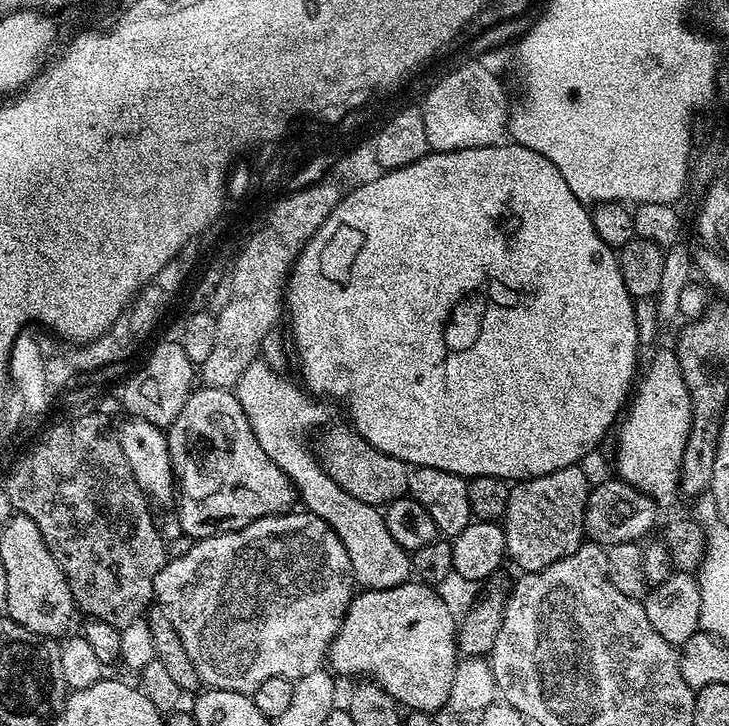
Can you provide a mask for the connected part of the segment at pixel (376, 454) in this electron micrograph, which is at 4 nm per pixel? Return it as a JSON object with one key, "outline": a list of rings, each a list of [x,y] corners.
{"outline":[[[347,423],[344,424],[323,429],[324,449],[318,452],[318,456],[320,466],[326,475],[334,478],[334,482],[338,482],[338,486],[346,490],[346,494],[354,494],[358,502],[387,506],[405,495],[408,491],[409,465],[370,446],[370,442],[366,442],[366,438],[362,438],[360,432]]]}

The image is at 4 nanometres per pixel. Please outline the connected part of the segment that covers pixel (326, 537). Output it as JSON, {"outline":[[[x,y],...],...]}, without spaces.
{"outline":[[[289,510],[279,516],[267,516],[258,522],[250,522],[237,532],[223,532],[205,540],[195,541],[181,556],[176,556],[165,563],[154,580],[155,603],[170,618],[174,630],[178,630],[178,638],[182,638],[182,646],[186,646],[186,654],[190,654],[190,662],[194,662],[194,670],[198,670],[201,681],[208,688],[221,688],[231,692],[251,694],[266,682],[266,678],[286,678],[290,681],[302,679],[306,674],[318,671],[329,655],[334,638],[342,626],[344,616],[352,604],[354,595],[354,577],[350,566],[350,554],[346,554],[346,546],[338,538],[336,531],[326,521],[307,510]]]}

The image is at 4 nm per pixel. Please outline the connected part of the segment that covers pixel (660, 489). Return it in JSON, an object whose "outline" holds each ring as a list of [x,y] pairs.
{"outline":[[[671,347],[660,348],[649,358],[648,369],[645,372],[643,369],[630,407],[618,428],[620,445],[616,448],[616,468],[620,471],[617,472],[619,479],[633,484],[657,502],[663,501],[663,496],[672,491],[675,493],[680,482],[682,454],[691,429],[692,399],[686,390],[678,358]]]}

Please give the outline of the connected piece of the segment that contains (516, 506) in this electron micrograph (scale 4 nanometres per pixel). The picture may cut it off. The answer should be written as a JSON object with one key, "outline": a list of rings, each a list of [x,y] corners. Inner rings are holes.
{"outline":[[[573,466],[554,470],[554,474],[535,476],[532,480],[521,480],[511,485],[508,493],[508,505],[502,521],[504,529],[504,547],[509,561],[520,567],[521,573],[540,572],[543,568],[574,554],[581,544],[585,543],[584,511],[590,491],[588,476],[583,472],[583,467]]]}

